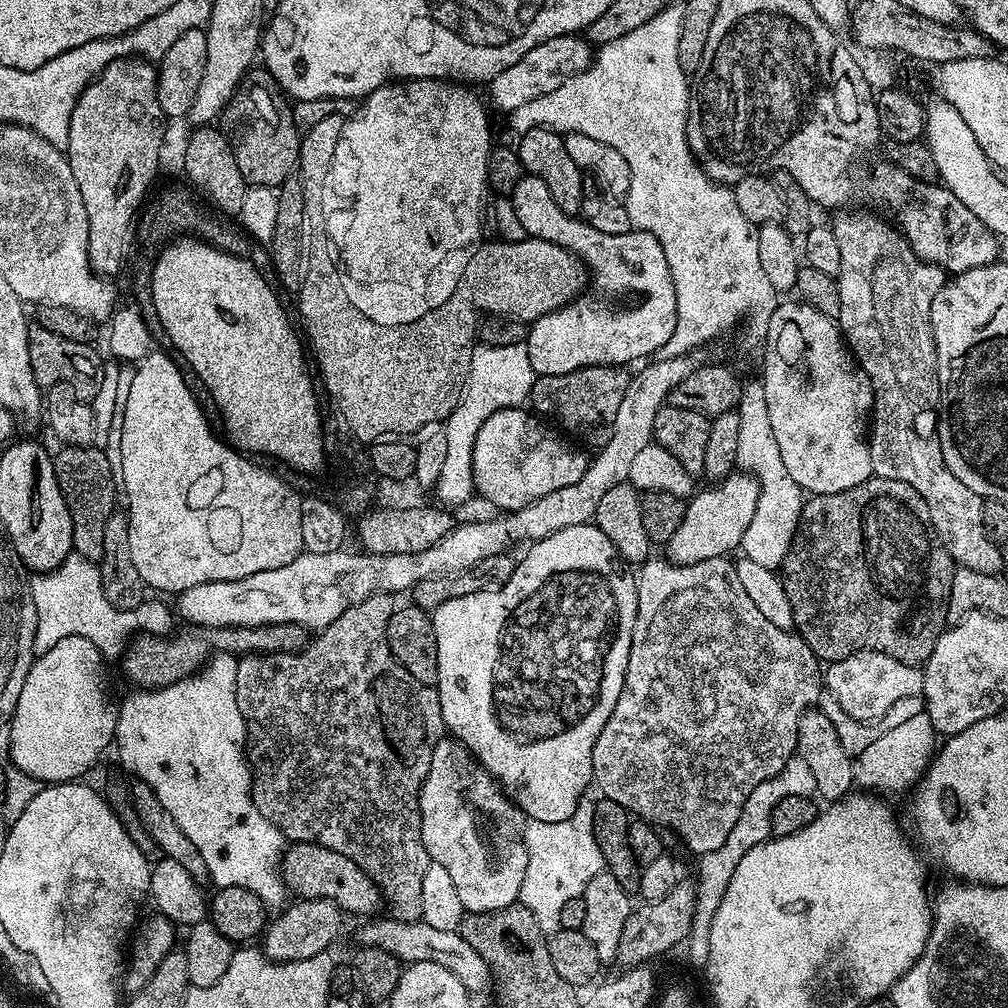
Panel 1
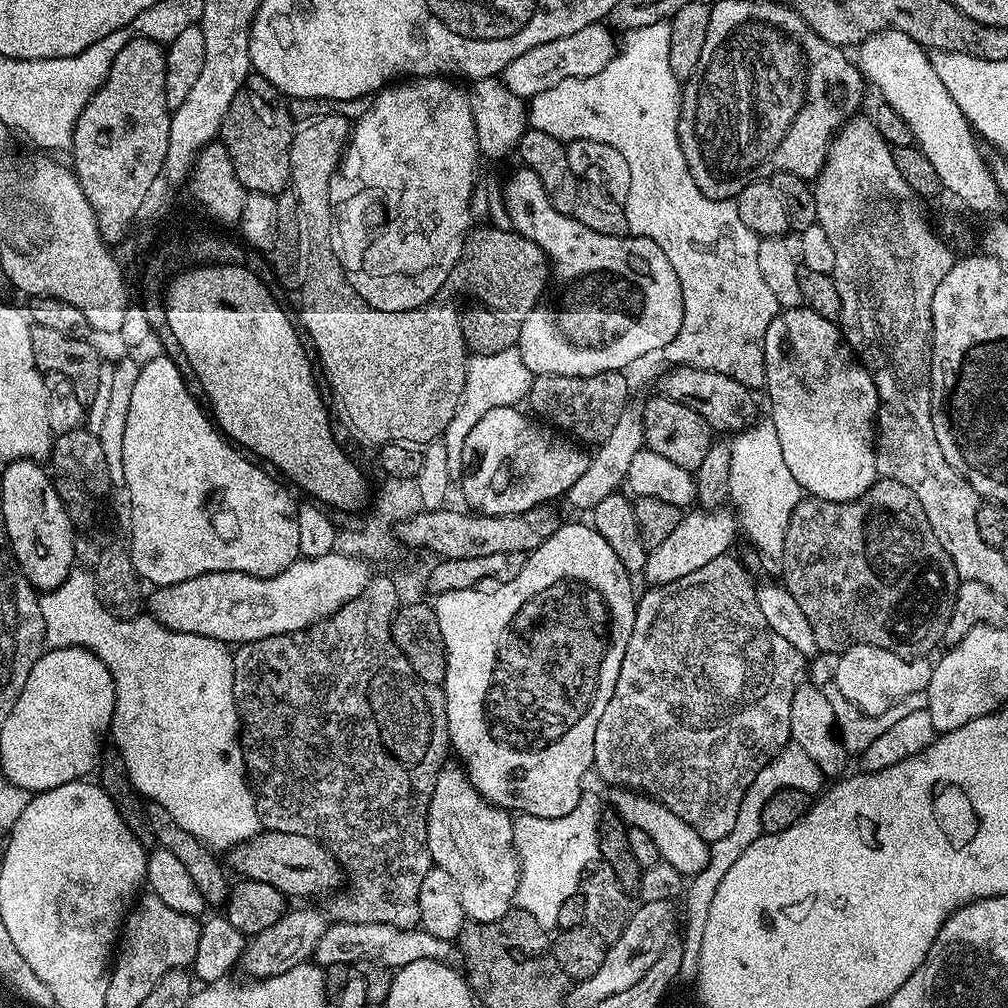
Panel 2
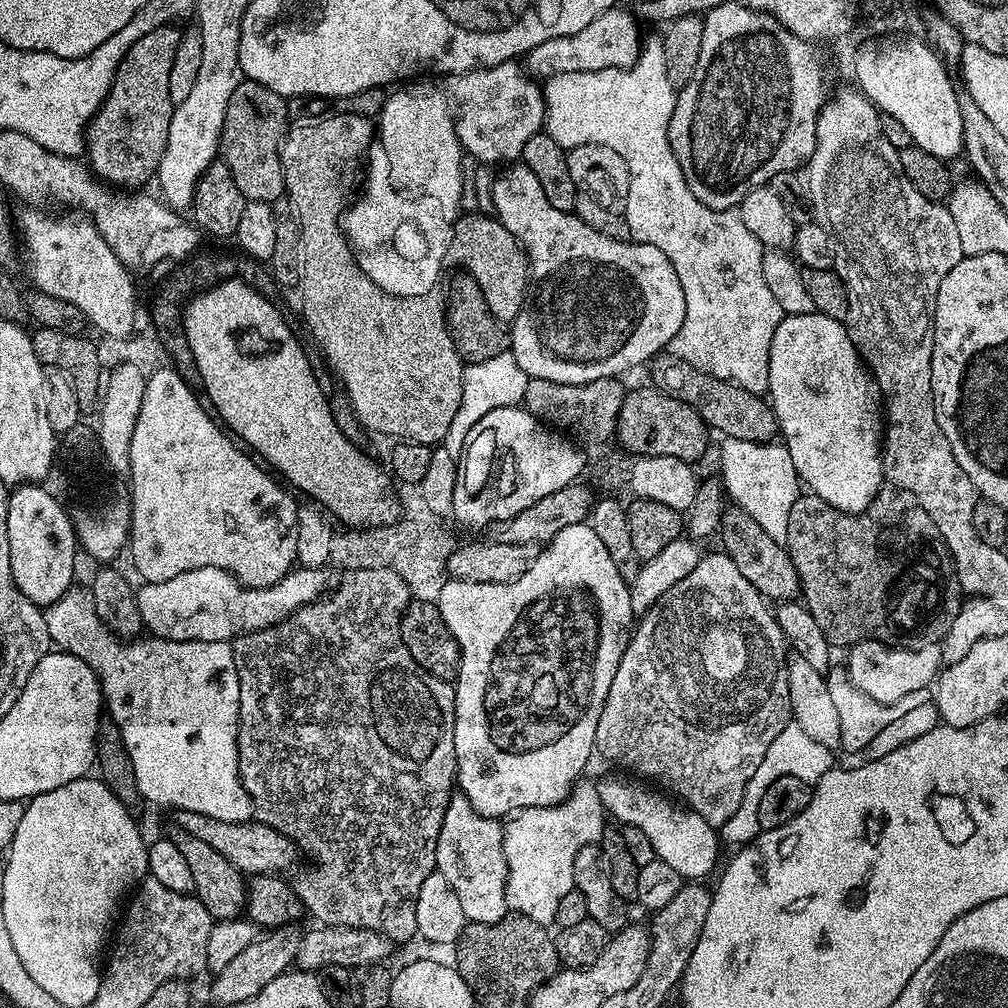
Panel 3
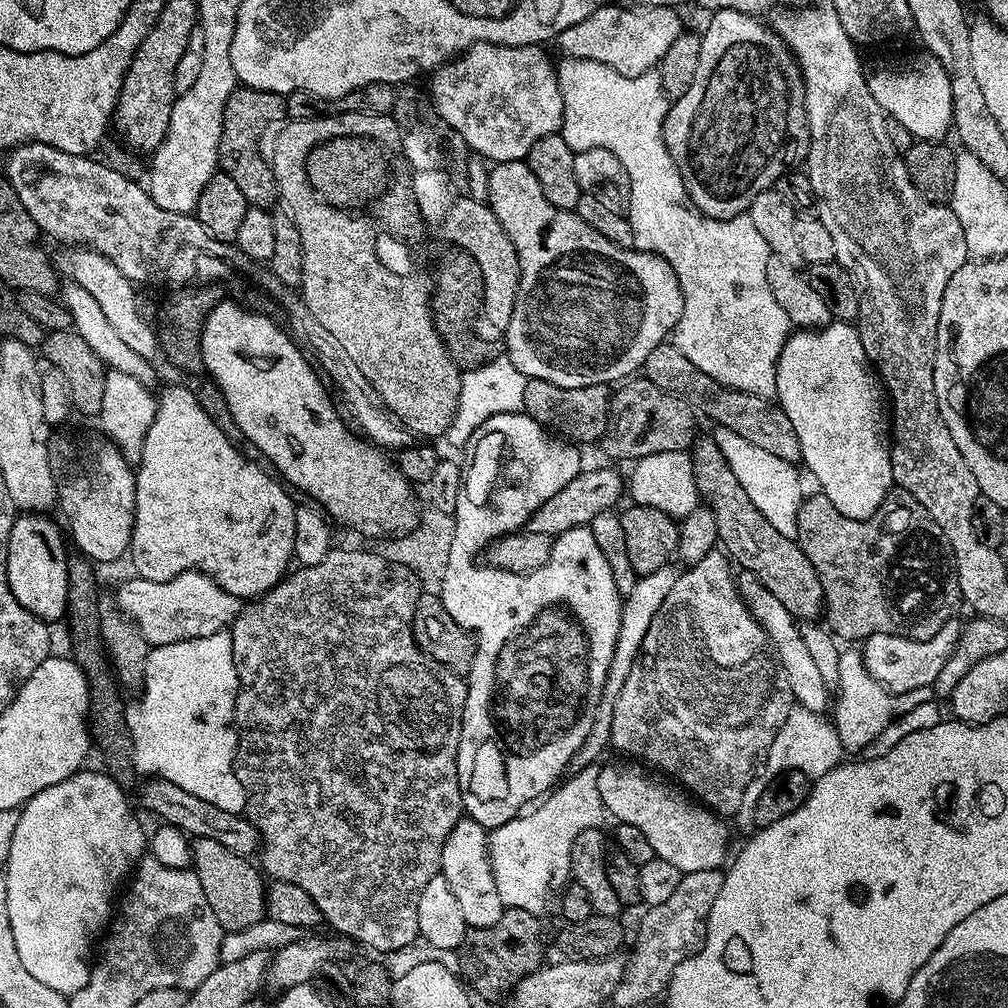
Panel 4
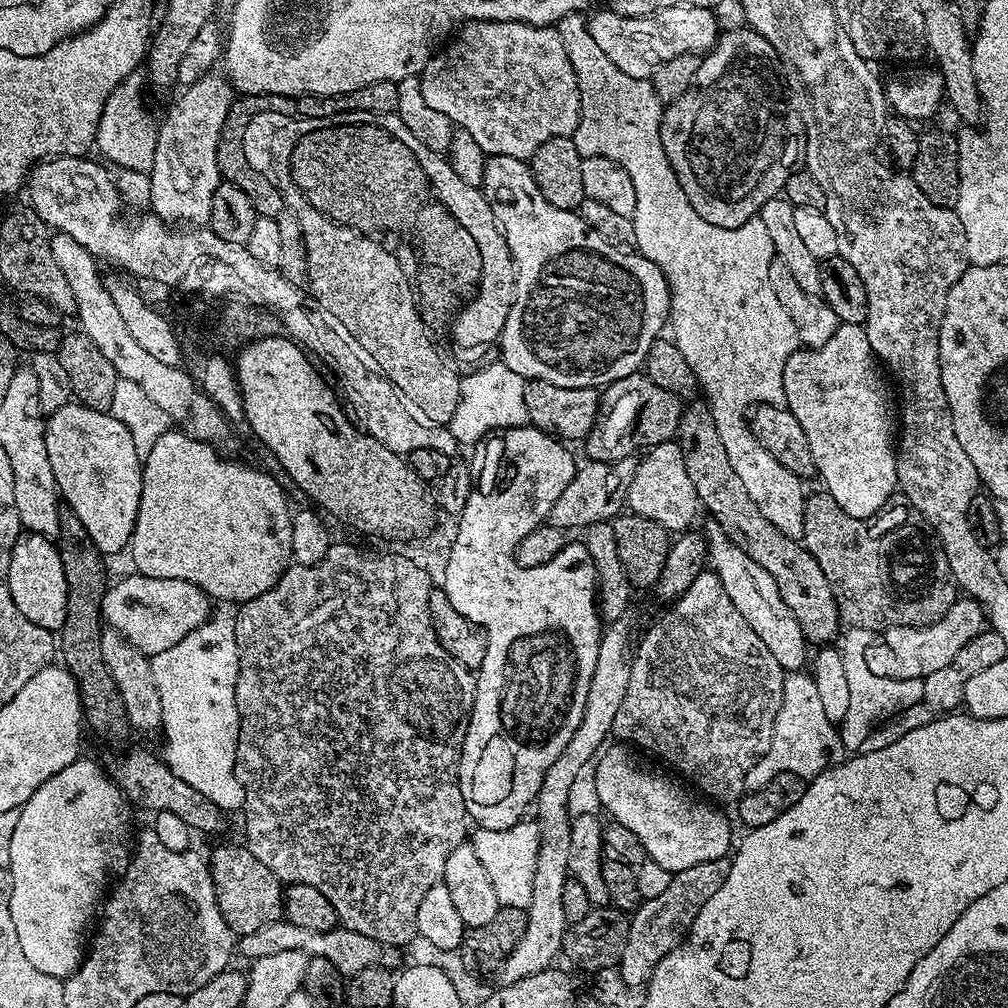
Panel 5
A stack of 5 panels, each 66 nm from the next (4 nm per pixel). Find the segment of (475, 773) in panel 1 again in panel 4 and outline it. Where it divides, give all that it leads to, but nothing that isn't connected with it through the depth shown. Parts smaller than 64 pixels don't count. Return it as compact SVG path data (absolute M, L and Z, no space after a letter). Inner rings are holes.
M462 818L456 823L442 846L439 875L450 882L450 890L469 928L494 926L494 922L502 918L505 906L498 894L498 886L494 886L494 874L488 857L488 832L476 820Z

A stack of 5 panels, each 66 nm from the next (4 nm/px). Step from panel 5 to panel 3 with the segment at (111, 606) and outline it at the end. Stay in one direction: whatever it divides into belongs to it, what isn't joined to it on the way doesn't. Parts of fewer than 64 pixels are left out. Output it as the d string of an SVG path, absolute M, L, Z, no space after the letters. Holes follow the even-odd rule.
M202 566L186 570L186 574L177 574L175 578L166 578L162 582L144 582L136 588L138 610L142 614L144 628L153 637L162 640L201 640L202 642L231 641L246 632L256 632L259 628L269 628L279 620L284 620L298 611L304 604L312 604L329 591L327 567L293 567L277 584L269 588L245 588L236 581L236 577L226 570L214 566Z

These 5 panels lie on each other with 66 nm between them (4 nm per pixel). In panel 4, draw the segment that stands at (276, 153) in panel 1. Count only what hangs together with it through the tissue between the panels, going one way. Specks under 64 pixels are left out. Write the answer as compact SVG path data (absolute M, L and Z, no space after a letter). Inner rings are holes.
M237 86L230 94L230 98L226 98L218 168L230 178L234 178L238 190L242 190L246 202L253 208L271 209L280 199L280 188L276 185L276 175L272 173L272 167L260 154L258 126L277 119L285 108L285 97L279 92Z

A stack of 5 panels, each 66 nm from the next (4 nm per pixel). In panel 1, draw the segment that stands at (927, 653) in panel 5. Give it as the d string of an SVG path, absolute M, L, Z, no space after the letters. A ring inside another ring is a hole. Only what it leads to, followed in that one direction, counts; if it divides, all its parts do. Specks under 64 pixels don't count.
M867 650L831 661L822 680L845 714L861 721L882 719L896 702L919 696L924 691L924 674L917 665L898 662L898 658L890 658L890 654Z

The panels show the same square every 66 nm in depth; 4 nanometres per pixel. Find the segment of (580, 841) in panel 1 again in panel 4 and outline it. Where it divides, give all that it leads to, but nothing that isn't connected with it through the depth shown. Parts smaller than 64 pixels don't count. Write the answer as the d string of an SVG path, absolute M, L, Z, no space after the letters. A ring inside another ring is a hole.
M596 764L575 769L551 795L539 801L536 816L520 814L515 820L488 832L488 857L494 886L498 886L505 908L543 913L548 904L548 891L552 888L552 876L558 875L560 868L567 869L571 865L574 838L578 838L582 830L603 825L606 809L598 790L599 773Z

